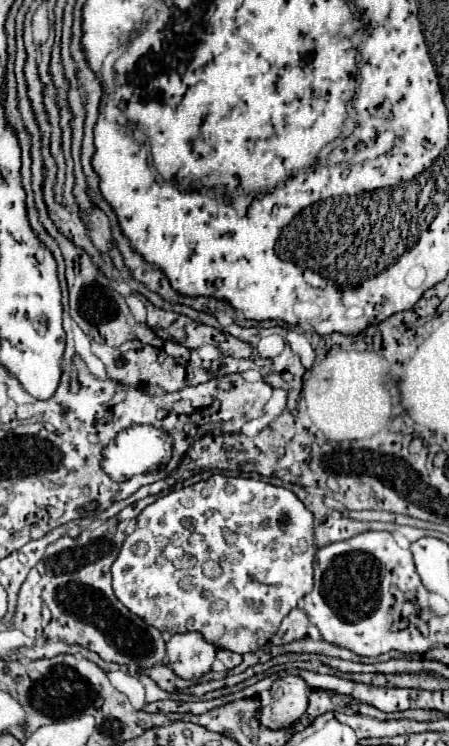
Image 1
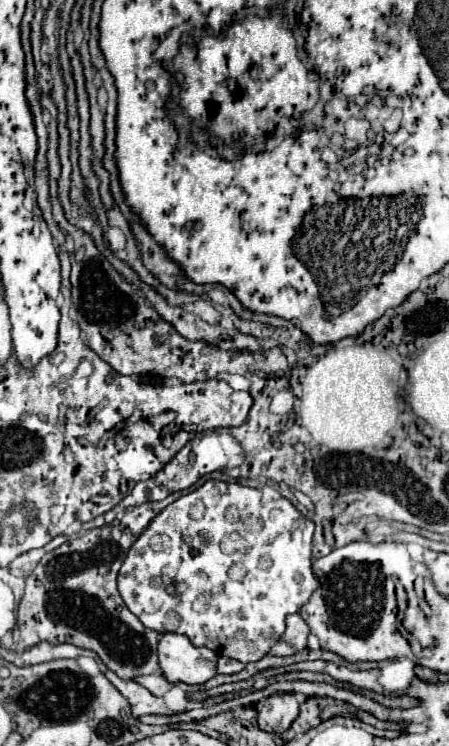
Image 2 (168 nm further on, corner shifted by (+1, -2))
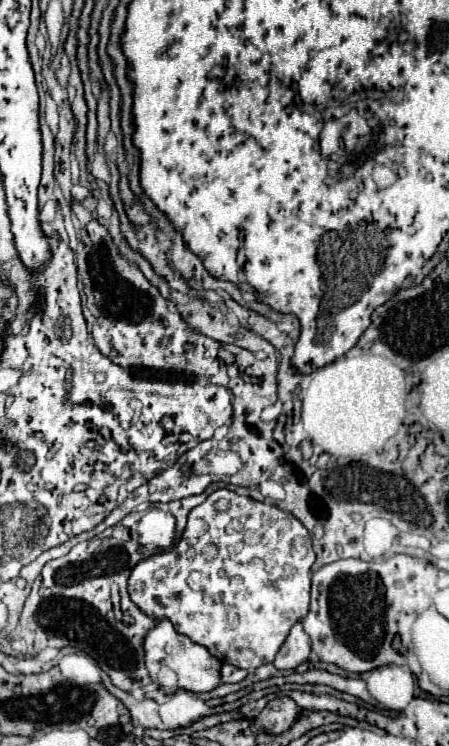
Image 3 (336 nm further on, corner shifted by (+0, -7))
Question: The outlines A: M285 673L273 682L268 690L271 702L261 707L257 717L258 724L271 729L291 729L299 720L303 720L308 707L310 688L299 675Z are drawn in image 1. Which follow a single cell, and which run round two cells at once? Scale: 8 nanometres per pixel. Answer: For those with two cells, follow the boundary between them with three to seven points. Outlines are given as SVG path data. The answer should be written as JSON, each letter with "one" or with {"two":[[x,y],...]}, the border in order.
{"A":"one"}

